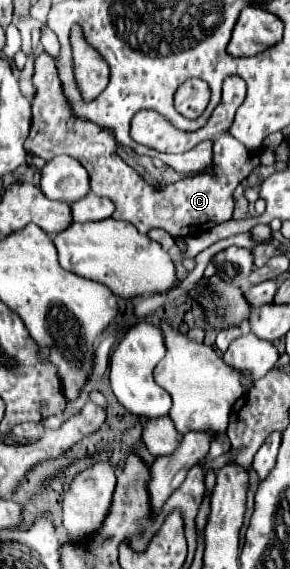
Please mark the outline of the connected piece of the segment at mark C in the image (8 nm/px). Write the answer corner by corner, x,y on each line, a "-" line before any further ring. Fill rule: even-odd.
44,52
34,63
33,82
36,86
35,97
31,101
33,125
25,141
25,149
45,161
57,155
69,155
77,159
89,173
89,185
95,195
109,197
115,203
115,219
129,221
139,233
149,233
151,229
165,229
173,239
183,239
189,235
205,233
219,223
233,217
233,191
235,187
255,169
257,159
249,155
245,145
241,145
229,133
229,125
235,117
237,107
245,99
245,81
237,75
223,81
223,99
213,111
209,123
203,127
205,139
213,141
213,169
210,173
199,173
185,177
165,189
155,189
147,185
131,167
127,167
117,155
118,143
111,130
81,117
73,117
69,103
61,88
54,59

